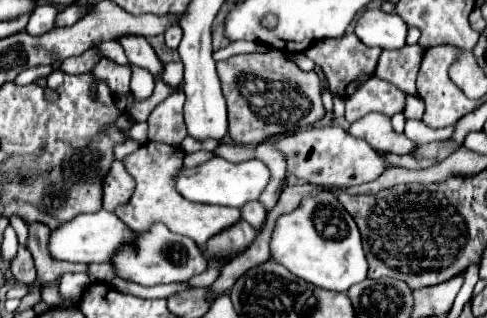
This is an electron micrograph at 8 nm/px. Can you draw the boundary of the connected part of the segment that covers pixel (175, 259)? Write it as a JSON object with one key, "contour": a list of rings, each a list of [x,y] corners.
{"contour":[[[155,222],[147,232],[135,232],[135,242],[123,244],[113,256],[111,266],[115,268],[115,276],[141,284],[141,286],[155,286],[155,284],[171,284],[171,282],[185,282],[195,274],[207,270],[207,260],[201,248],[187,236],[179,236],[171,232],[165,224]]]}

